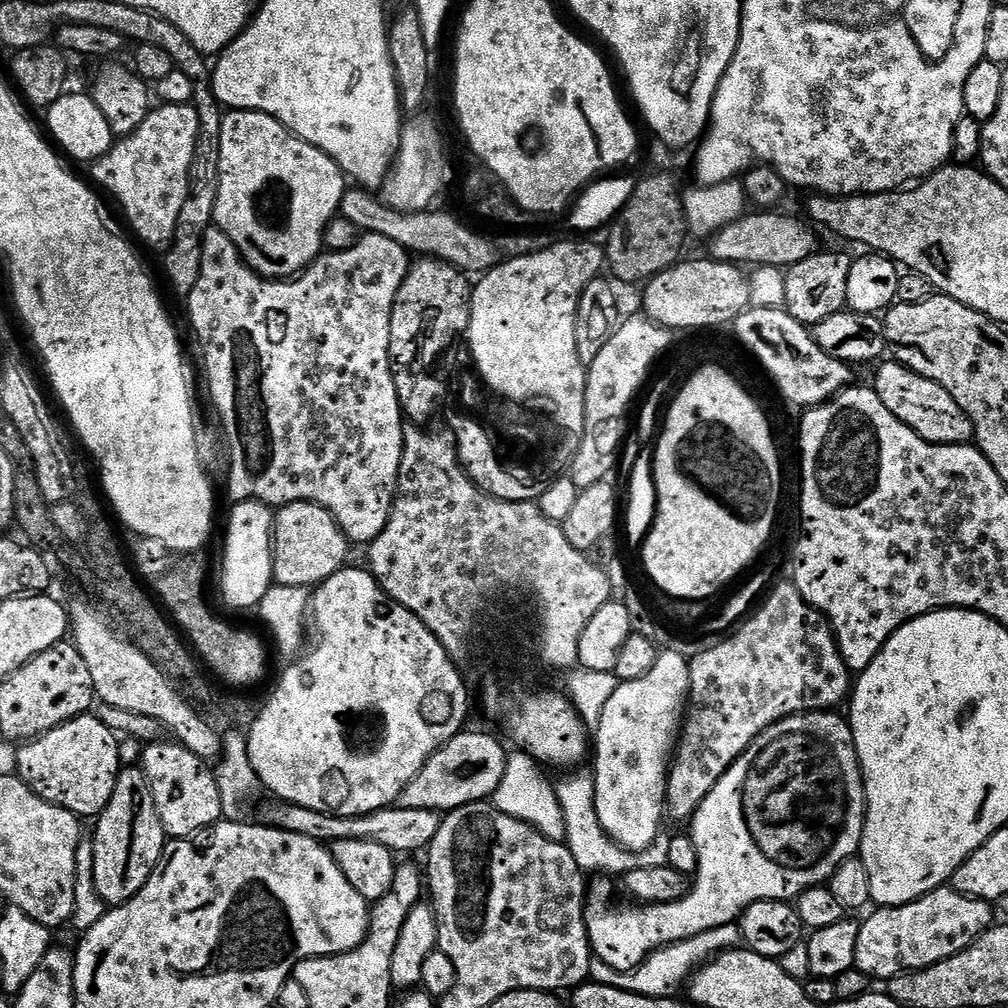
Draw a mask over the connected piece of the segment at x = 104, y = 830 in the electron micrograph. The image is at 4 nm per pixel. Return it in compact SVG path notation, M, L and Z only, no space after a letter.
M121 767L118 782L114 786L114 794L110 794L110 802L100 812L95 824L96 833L91 833L90 836L94 850L94 886L104 899L105 905L124 904L130 898L134 898L134 894L138 894L138 890L142 890L142 886L146 886L150 874L162 858L166 843L162 818L158 814L158 806L154 802L154 794L150 790L150 782L143 767Z

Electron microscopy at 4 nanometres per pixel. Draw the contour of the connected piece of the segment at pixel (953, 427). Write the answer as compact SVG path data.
M883 364L879 365L881 368L876 372L874 387L878 398L882 398L882 406L886 406L886 410L890 410L898 422L910 426L914 434L931 444L966 444L973 439L970 418L966 418L962 406L958 406L958 402L954 402L954 398L950 398L950 394L946 394L938 382L922 378L922 374L910 370L904 364Z

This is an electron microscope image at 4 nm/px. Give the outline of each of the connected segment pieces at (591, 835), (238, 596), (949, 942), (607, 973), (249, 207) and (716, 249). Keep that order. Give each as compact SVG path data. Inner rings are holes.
M572 770L559 781L555 781L558 802L562 806L562 818L566 818L566 834L564 840L568 845L570 854L574 854L574 862L586 874L603 874L609 878L623 877L630 870L650 870L654 866L668 866L670 858L670 835L661 834L654 838L654 842L646 850L631 852L618 842L614 842L602 830L602 822L596 813L596 781L593 773Z
M242 500L231 505L232 513L228 516L228 537L224 540L224 569L220 572L220 588L224 591L224 600L232 608L252 608L259 605L260 599L264 597L268 589L273 587L272 579L272 529L274 527L274 512L269 505L262 503L260 500Z
M951 886L936 888L933 892L927 892L922 898L902 906L877 907L876 913L866 917L860 924L855 969L868 977L887 982L904 972L917 972L934 966L946 958L954 958L954 954L966 951L979 936L993 927L992 908L993 905L989 901L964 896Z
M737 923L727 924L715 927L714 930L703 931L694 938L664 945L656 952L652 952L633 972L620 973L601 960L593 959L589 979L595 984L614 986L616 989L637 993L640 996L672 998L677 995L676 990L679 987L681 989L687 983L696 969L716 955L739 947L741 942L739 925Z
M229 111L222 122L220 131L220 181L218 182L218 202L216 203L215 227L222 231L234 242L234 246L240 252L240 257L248 267L253 268L259 276L269 280L287 280L295 278L311 266L316 257L321 255L324 248L324 237L322 235L325 226L336 219L340 210L340 199L346 191L346 177L341 172L340 167L327 156L321 148L315 148L312 144L307 144L302 138L298 138L286 126L282 126L272 116L267 116L261 112L238 112Z
M756 210L753 213L753 216L745 214L725 228L719 228L716 235L707 241L707 255L711 259L737 266L752 264L787 270L818 251L816 236L811 232L813 229L803 219L800 221L792 216L779 216L781 213L776 210Z

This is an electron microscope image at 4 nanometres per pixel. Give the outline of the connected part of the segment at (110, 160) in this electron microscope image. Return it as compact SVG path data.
M191 103L160 104L149 111L146 122L142 122L134 134L119 137L112 149L91 165L93 178L110 195L116 196L129 226L152 248L164 250L172 243L174 230L178 226L178 214L182 214L182 202L186 202L188 197L188 173L192 171L199 133L198 114Z

